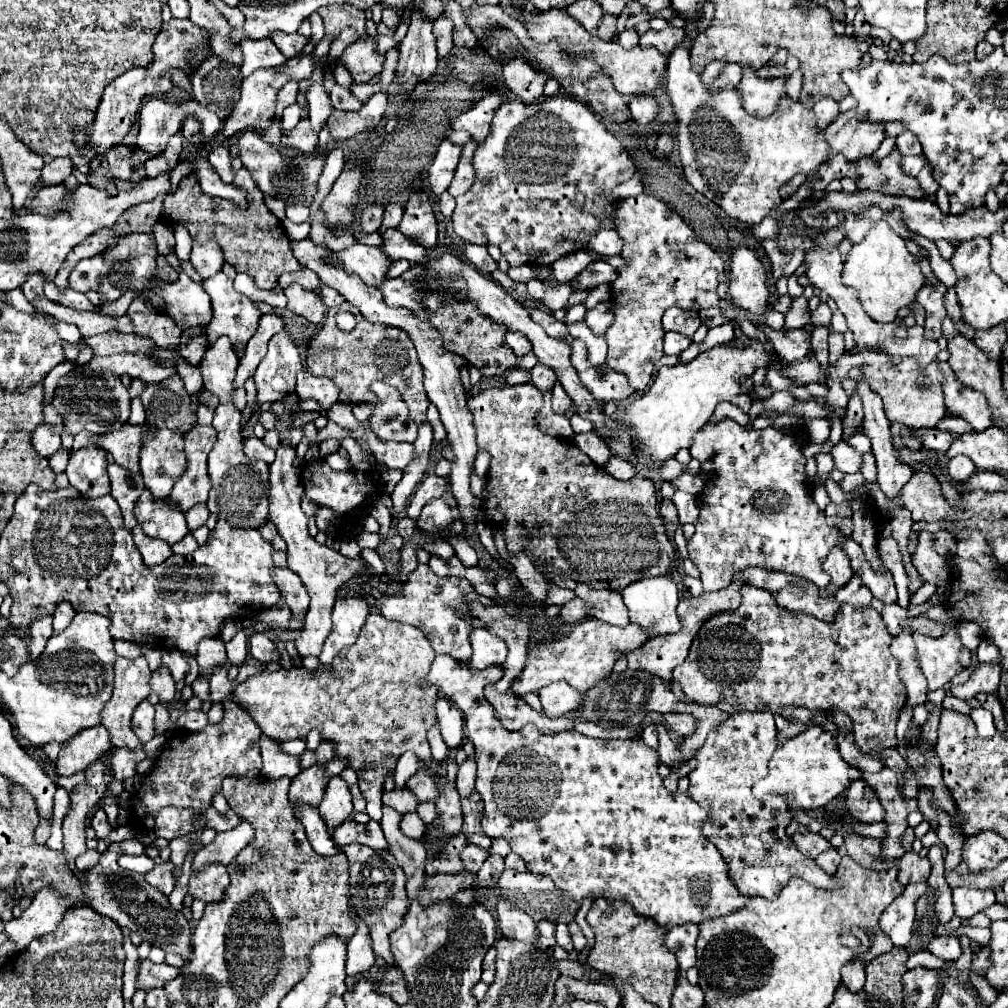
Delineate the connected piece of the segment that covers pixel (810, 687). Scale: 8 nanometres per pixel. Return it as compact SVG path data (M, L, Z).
M745 586L741 588L743 592L743 604L735 610L735 612L725 612L725 614L717 614L713 618L709 618L703 628L699 630L697 638L693 640L693 646L689 650L689 656L687 660L677 666L673 670L673 682L677 682L683 690L685 696L689 696L695 704L701 704L701 706L717 706L719 710L731 714L731 712L739 712L739 710L759 710L763 704L767 704L775 714L781 714L781 710L785 706L803 706L803 708L809 708L809 710L819 710L819 712L845 712L851 720L853 720L853 734L855 734L855 744L861 752L869 754L873 750L881 752L885 748L897 748L899 740L895 736L895 724L897 724L897 716L901 712L901 708L907 704L907 690L905 690L905 684L901 682L899 674L897 674L897 662L889 650L891 646L891 640L893 636L889 634L885 622L881 620L879 612L873 610L871 606L865 608L865 610L855 610L853 606L849 604L843 604L843 612L837 616L835 622L827 624L823 620L817 620L817 618L811 618L807 614L793 614L789 610L783 610L775 598L767 592L767 590L761 590L761 588L755 588L755 586Z

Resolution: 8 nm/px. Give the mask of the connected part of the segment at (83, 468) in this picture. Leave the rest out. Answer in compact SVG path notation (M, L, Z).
M87 446L81 448L77 452L73 452L73 456L69 458L67 470L65 474L69 476L69 484L73 488L77 488L83 496L91 496L91 498L99 498L109 494L109 476L107 476L107 458L105 458L105 450L97 448L97 446Z

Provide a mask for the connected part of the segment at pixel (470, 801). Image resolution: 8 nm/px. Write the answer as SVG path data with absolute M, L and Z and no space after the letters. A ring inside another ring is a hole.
M477 790L469 798L461 798L463 808L463 834L469 844L477 844L485 850L489 850L491 840L481 830L481 818L483 818L483 800Z

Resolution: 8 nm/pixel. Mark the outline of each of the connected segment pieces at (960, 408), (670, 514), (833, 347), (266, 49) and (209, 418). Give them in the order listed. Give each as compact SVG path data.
M947 362L941 364L941 372L945 374L943 392L945 392L947 410L951 410L951 412L959 414L959 418L965 418L967 422L971 422L975 432L989 428L993 422L989 420L989 404L987 404L985 396L981 396L981 392L973 392L969 388L965 388L965 384L961 384L961 380L957 380L953 370L949 370Z
M663 500L661 504L659 504L659 512L661 512L661 516L665 518L665 520L669 520L669 522L677 522L679 518L677 518L677 508L675 508L675 504L671 502L671 500Z
M829 326L829 362L835 362L843 354L843 350L845 350L845 346L843 346L843 334L835 332Z
M241 40L245 64L241 66L241 74L249 76L259 68L273 68L285 64L285 56L279 52L279 48L273 44L273 40Z
M198 396L197 422L200 425L211 425L213 421L214 411L202 403Z

